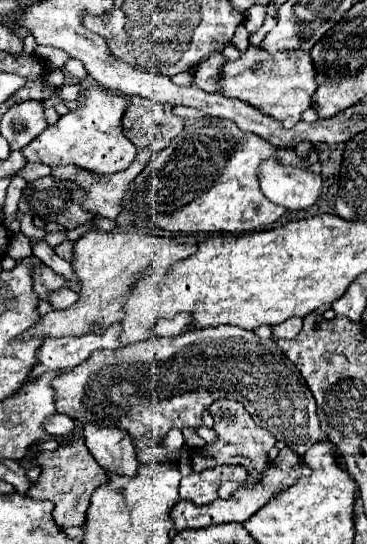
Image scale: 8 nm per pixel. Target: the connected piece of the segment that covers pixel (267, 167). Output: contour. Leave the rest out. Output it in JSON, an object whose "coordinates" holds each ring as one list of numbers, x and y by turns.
{"coordinates":[[274,158,262,162,262,168,258,168,258,180,262,194,286,210,310,208,322,192,320,174,310,172,310,168,278,164]]}

